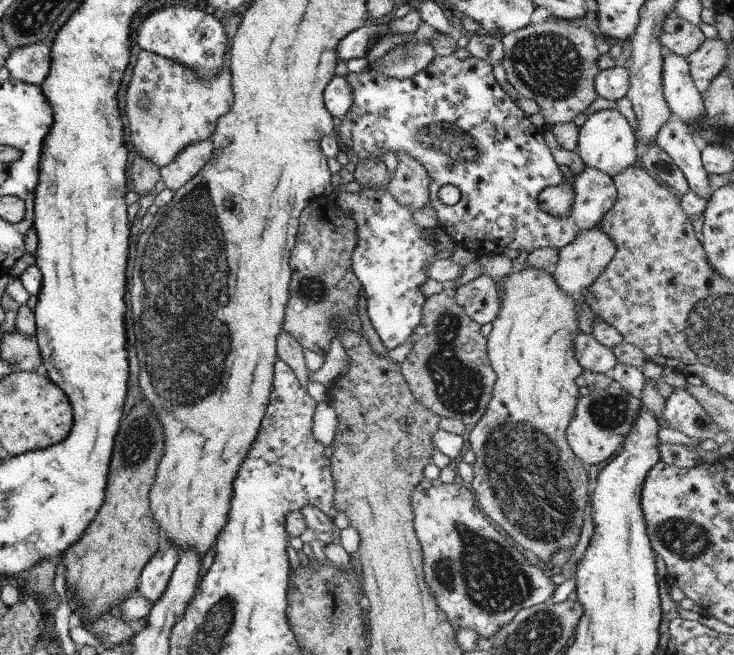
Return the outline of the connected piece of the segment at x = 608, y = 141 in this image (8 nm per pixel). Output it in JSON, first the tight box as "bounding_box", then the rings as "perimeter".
{"bounding_box":[576,109,636,176],"perimeter":[[[618,109],[597,111],[579,127],[576,150],[578,156],[582,158],[585,166],[592,166],[608,176],[616,176],[636,163],[636,147],[635,130]]]}

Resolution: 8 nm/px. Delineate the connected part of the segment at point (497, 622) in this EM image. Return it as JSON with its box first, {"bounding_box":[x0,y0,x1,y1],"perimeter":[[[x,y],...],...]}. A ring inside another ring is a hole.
{"bounding_box":[412,477,557,638],"perimeter":[[[425,477],[418,483],[418,486],[412,493],[412,508],[414,513],[413,524],[415,526],[416,536],[419,538],[419,543],[422,548],[423,556],[423,570],[426,578],[426,584],[430,588],[430,592],[434,594],[436,602],[442,611],[447,615],[452,628],[460,630],[460,628],[472,628],[474,632],[478,632],[483,638],[492,638],[498,630],[500,630],[505,624],[508,624],[520,610],[550,601],[557,586],[552,582],[552,578],[546,576],[542,568],[532,565],[531,562],[517,550],[514,544],[509,542],[496,530],[488,520],[486,520],[484,513],[480,511],[481,507],[477,504],[477,500],[466,486],[458,482],[444,483],[440,479],[430,480]]]}

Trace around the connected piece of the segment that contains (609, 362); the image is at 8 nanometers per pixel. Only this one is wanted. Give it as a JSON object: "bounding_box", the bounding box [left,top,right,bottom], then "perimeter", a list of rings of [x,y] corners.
{"bounding_box":[574,330,617,374],"perimeter":[[[579,330],[574,336],[574,349],[576,360],[584,370],[605,374],[616,366],[617,359],[612,349],[598,344],[593,333],[583,334]]]}

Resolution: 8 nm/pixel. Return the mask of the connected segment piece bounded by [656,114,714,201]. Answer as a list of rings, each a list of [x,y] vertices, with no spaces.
[[[672,114],[666,124],[662,124],[662,128],[658,130],[656,142],[684,173],[692,192],[709,201],[714,190],[706,174],[707,170],[703,167],[701,151],[692,139],[689,126]]]

